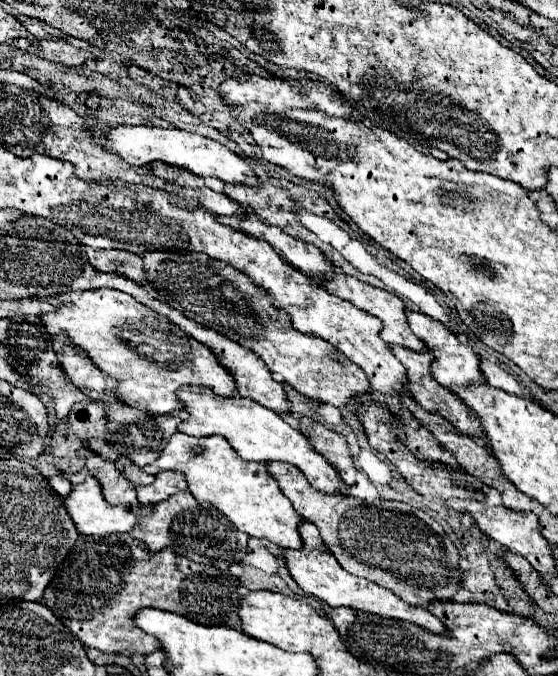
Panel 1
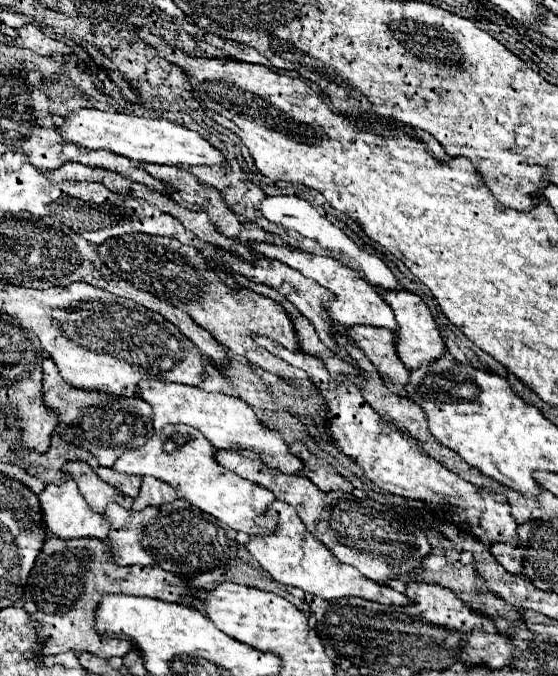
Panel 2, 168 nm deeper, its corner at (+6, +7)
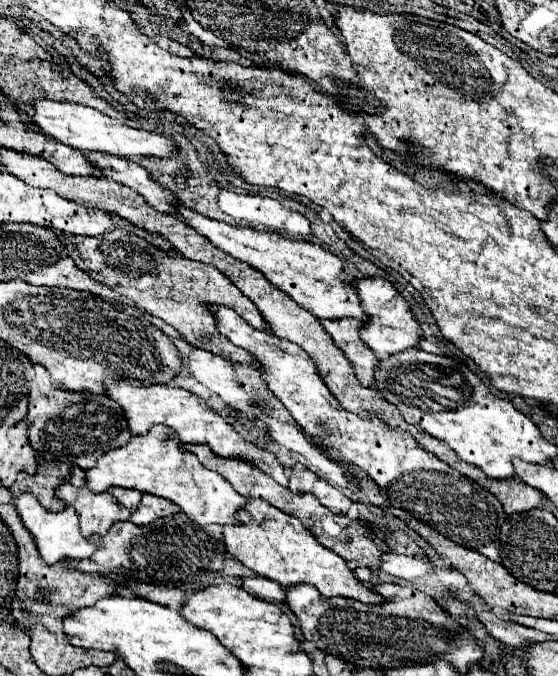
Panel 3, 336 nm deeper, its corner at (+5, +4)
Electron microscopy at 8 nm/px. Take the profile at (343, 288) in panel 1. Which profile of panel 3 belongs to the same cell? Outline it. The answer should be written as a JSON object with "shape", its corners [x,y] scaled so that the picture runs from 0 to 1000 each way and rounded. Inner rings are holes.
{"shape":[[[319,305],[319,320],[330,322],[337,334],[344,334],[351,343],[369,349],[387,367],[416,376],[419,382],[444,388],[452,396],[470,402],[491,423],[509,429],[523,444],[530,444],[541,456],[559,462],[563,467],[588,473],[588,470],[642,470],[656,476],[659,464],[652,464],[645,453],[645,438],[638,435],[638,426],[620,420],[613,411],[616,393],[606,379],[581,370],[577,364],[538,358],[538,355],[513,355],[487,343],[462,343],[448,337],[412,334],[391,325],[376,325],[348,311],[337,311],[330,305]]]}

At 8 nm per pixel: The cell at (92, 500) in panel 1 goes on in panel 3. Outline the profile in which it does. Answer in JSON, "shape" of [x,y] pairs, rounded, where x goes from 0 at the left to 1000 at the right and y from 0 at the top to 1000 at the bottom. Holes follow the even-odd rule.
{"shape":[[[39,731],[36,737],[29,737],[29,751],[32,751],[39,772],[65,796],[68,817],[82,834],[97,834],[115,825],[147,828],[172,817],[172,805],[165,805],[158,796],[151,796],[151,790],[143,790],[143,769],[140,769],[136,754],[129,754],[129,749],[118,749],[108,757],[93,757],[93,754],[79,751],[61,731]]]}

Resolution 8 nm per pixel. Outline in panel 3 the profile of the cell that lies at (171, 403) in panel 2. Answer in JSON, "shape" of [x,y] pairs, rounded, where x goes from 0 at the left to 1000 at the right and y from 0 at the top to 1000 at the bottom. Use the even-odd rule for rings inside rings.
{"shape":[[[197,562],[197,565],[190,565],[190,583],[197,589],[204,589],[222,604],[222,612],[226,612],[226,621],[229,621],[237,642],[262,642],[276,627],[297,627],[319,639],[326,654],[373,657],[398,678],[437,678],[441,683],[448,683],[455,689],[470,689],[470,692],[484,695],[484,704],[502,719],[516,716],[513,695],[498,683],[491,669],[470,666],[459,657],[441,654],[398,612],[391,612],[362,589],[355,589],[351,583],[344,583],[337,577],[326,577],[315,571],[294,571],[294,568],[247,574],[247,571],[222,565],[222,562]]]}

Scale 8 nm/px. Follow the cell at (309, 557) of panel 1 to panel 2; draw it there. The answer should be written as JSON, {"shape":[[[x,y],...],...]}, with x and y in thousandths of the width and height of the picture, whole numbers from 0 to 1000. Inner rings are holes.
{"shape":[[[489,741],[482,753],[461,768],[493,768],[496,786],[486,791],[457,791],[439,803],[439,809],[450,818],[450,824],[482,848],[489,859],[536,868],[547,877],[561,877],[586,889],[608,886],[608,883],[647,883],[647,886],[690,892],[690,895],[733,895],[737,892],[729,880],[704,874],[694,865],[672,862],[658,857],[654,851],[647,851],[636,839],[618,836],[608,827],[600,827],[600,821],[550,786],[550,780],[543,777],[543,771],[536,768],[532,756],[522,747],[507,741]]]}

